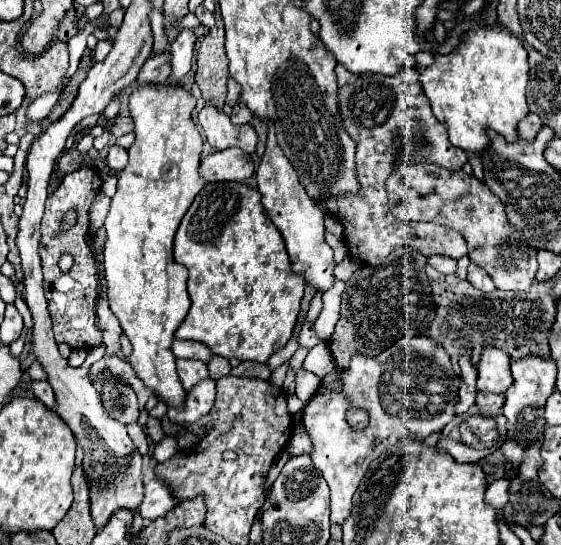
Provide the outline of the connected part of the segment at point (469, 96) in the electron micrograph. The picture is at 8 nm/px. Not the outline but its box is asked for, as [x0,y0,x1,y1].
[419,27,529,157]

